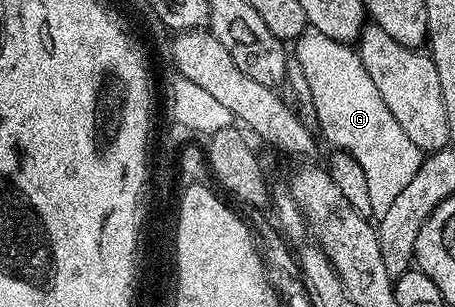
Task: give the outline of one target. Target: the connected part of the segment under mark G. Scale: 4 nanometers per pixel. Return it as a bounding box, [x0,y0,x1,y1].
[295,28,423,220]

